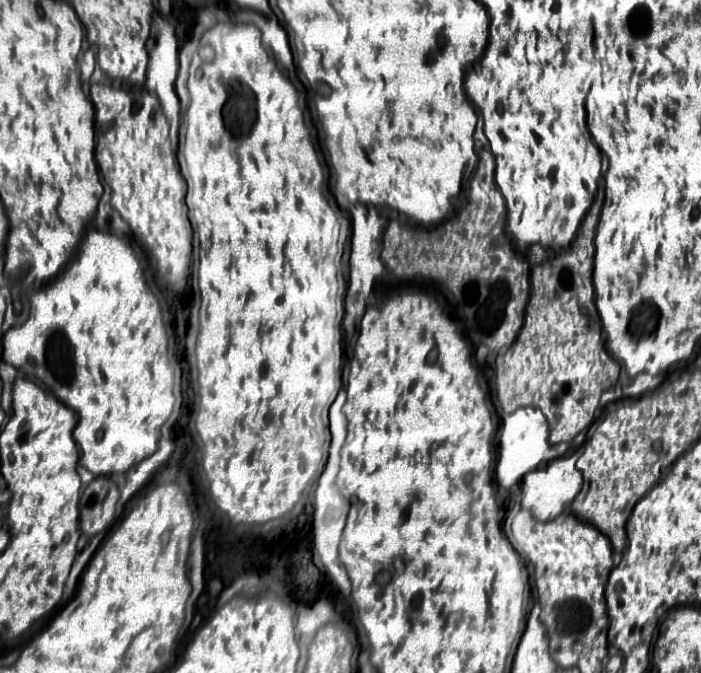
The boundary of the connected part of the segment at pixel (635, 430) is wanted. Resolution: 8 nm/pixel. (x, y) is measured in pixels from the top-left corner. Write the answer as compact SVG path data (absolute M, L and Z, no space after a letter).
M625 399L613 403L605 411L603 421L597 423L595 433L577 459L577 469L583 473L583 489L571 503L571 511L581 521L595 525L605 537L609 537L617 555L621 555L627 545L625 525L633 507L653 489L663 471L673 465L663 445L651 445L651 437L647 437L647 429L651 429L651 425L647 425L651 413L643 413L643 405L647 405L647 401Z

